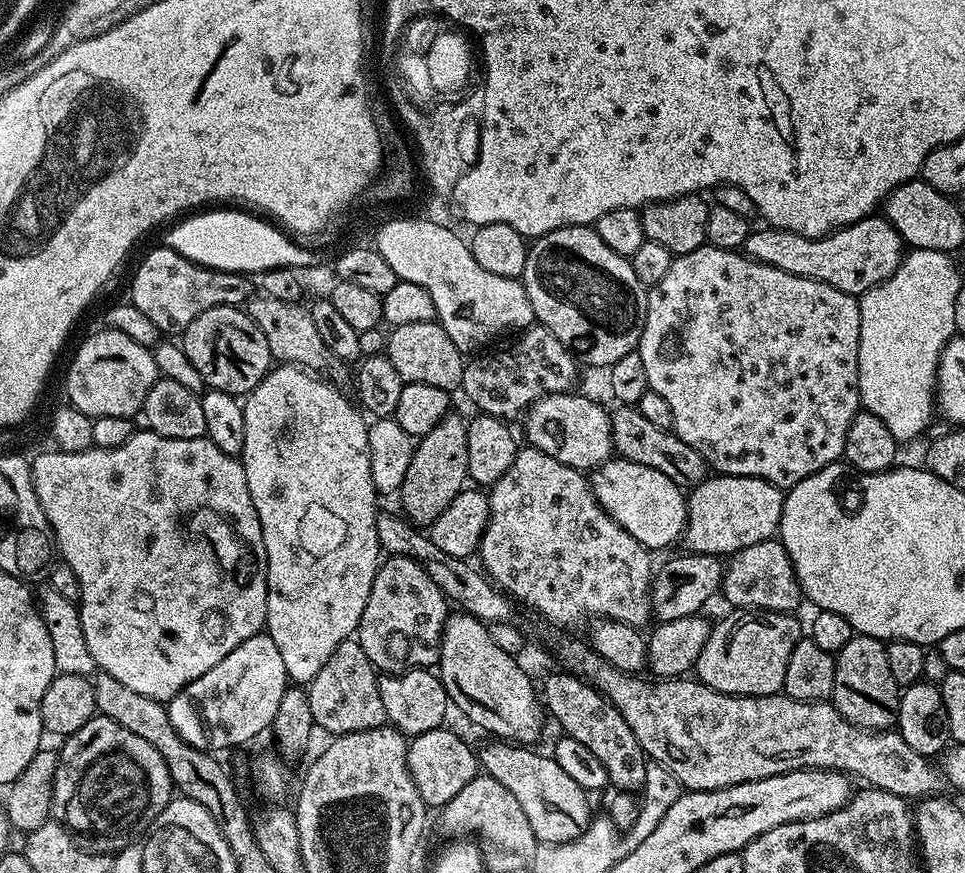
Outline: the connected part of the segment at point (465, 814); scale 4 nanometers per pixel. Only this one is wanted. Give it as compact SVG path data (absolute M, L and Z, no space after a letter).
M478 774L473 780L466 782L466 786L462 786L462 790L458 790L458 794L454 794L454 798L450 798L450 802L439 809L438 816L440 832L446 836L444 838L475 838L479 841L484 835L488 835L489 839L496 840L494 849L514 846L516 851L535 854L538 841L534 830L530 830L530 822L526 819L522 805L493 776Z

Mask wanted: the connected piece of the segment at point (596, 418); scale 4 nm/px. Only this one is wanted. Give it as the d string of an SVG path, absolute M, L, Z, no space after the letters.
M559 392L535 400L523 417L524 432L531 447L558 458L571 468L595 470L607 460L613 459L612 418L609 409L595 404L588 396L576 396L572 392Z

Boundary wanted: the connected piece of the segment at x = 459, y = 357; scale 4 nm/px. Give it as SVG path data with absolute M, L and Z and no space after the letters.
M410 322L406 326L392 328L387 337L386 354L390 362L394 362L394 370L398 370L405 384L422 382L426 386L438 386L449 390L460 388L466 356L458 350L458 346L454 346L454 342L450 342L450 334L446 334L439 322Z

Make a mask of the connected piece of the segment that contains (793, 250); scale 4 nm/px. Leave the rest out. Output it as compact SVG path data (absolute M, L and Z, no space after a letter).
M880 214L866 216L849 228L840 228L819 238L771 226L763 227L757 232L756 229L749 231L742 249L745 256L802 278L826 282L834 286L834 290L842 290L857 298L894 275L906 255L906 245L898 230L894 230L892 223Z

